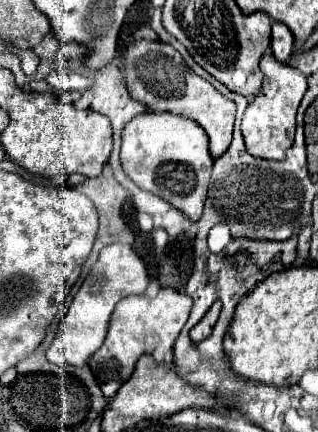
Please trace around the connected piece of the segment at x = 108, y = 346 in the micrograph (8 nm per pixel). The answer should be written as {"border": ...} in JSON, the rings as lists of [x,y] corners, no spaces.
{"border":[[[160,289],[154,297],[130,295],[122,299],[122,303],[118,303],[114,315],[110,317],[110,327],[102,347],[88,361],[106,399],[112,399],[120,385],[130,379],[136,361],[144,353],[152,355],[156,363],[162,363],[166,359],[190,315],[190,309],[192,299],[188,295],[178,293],[176,289]]]}

